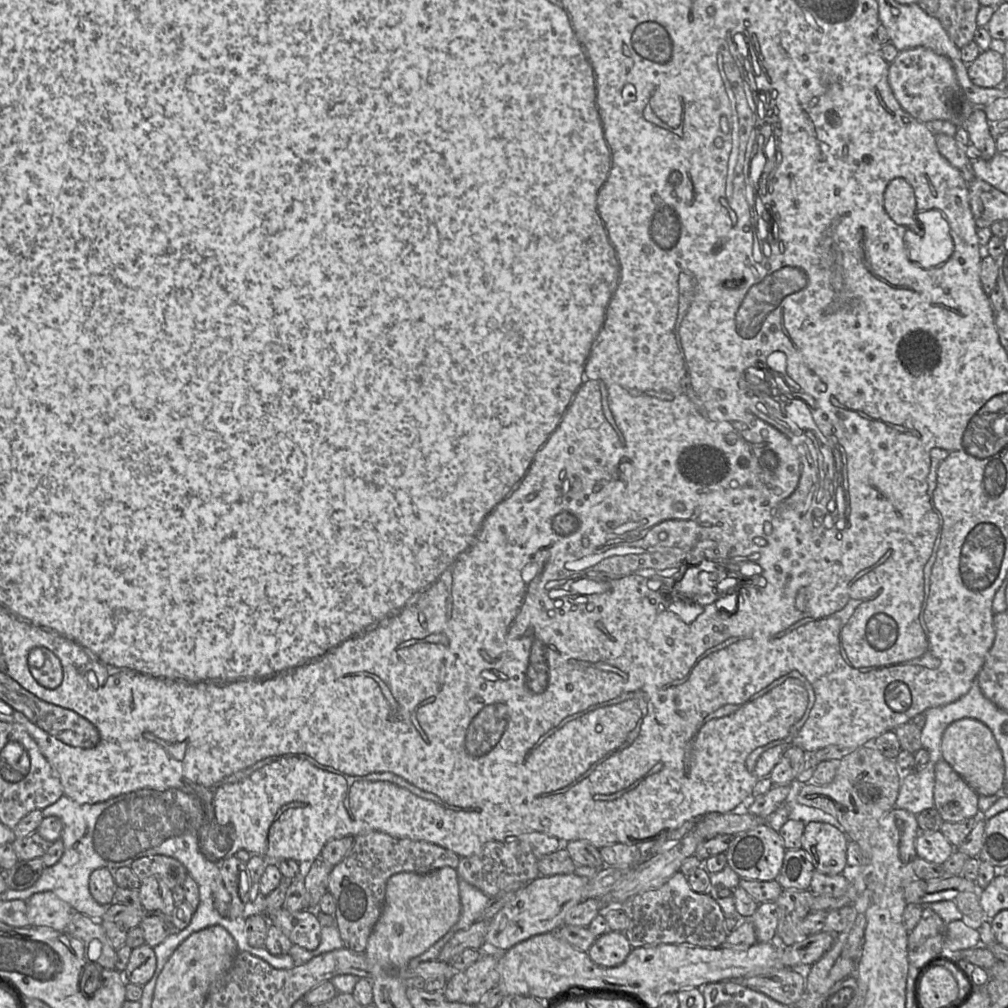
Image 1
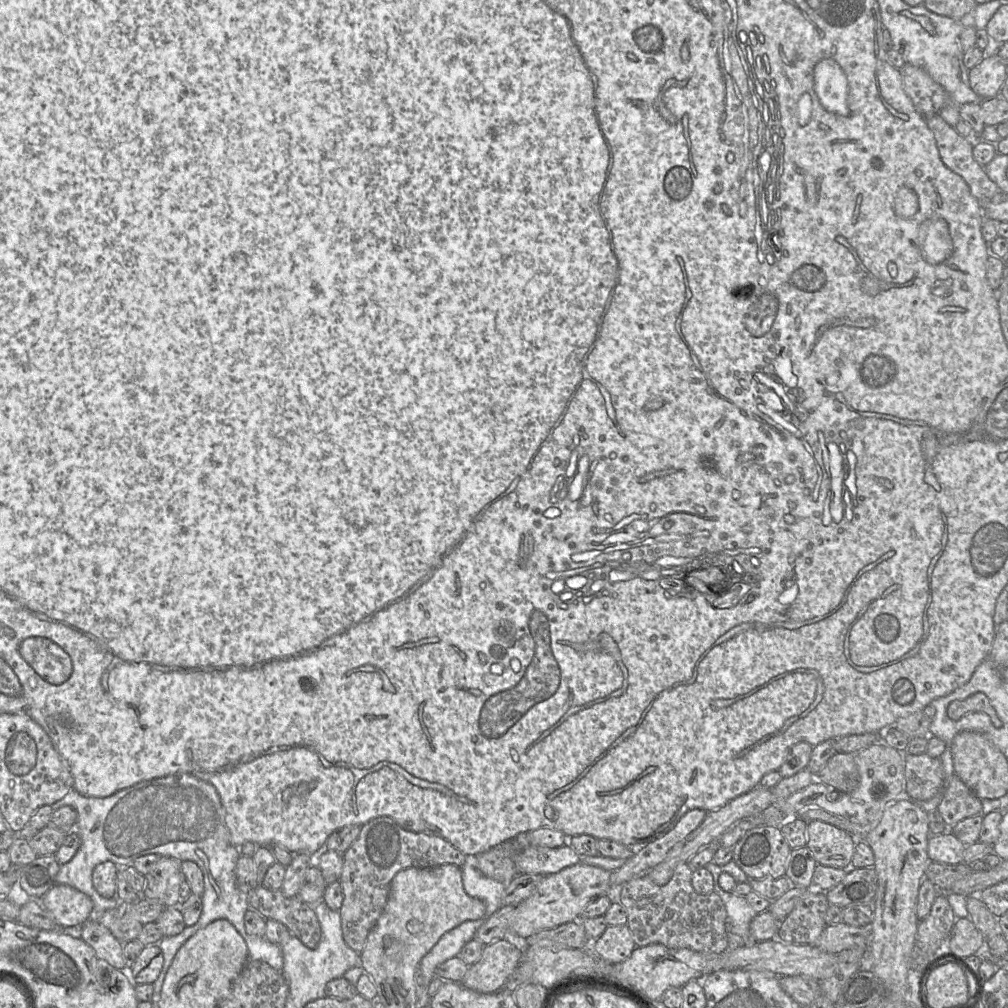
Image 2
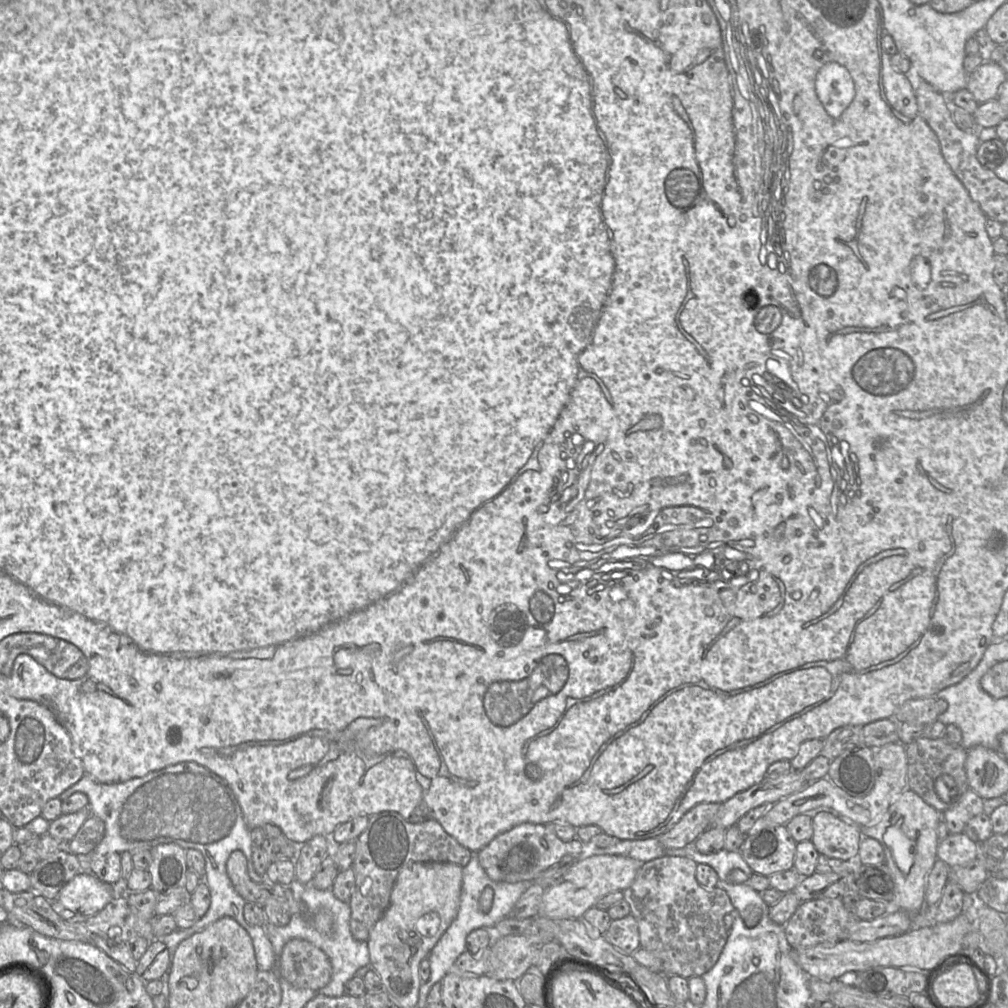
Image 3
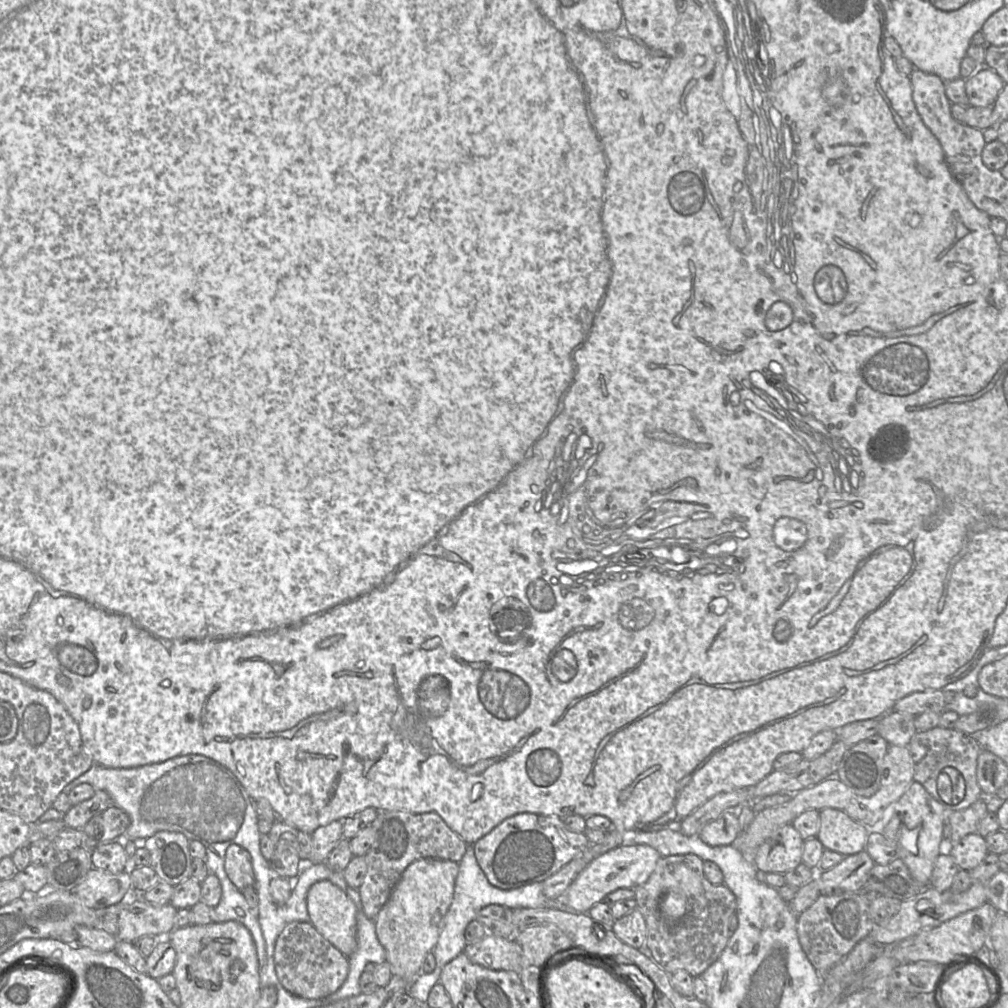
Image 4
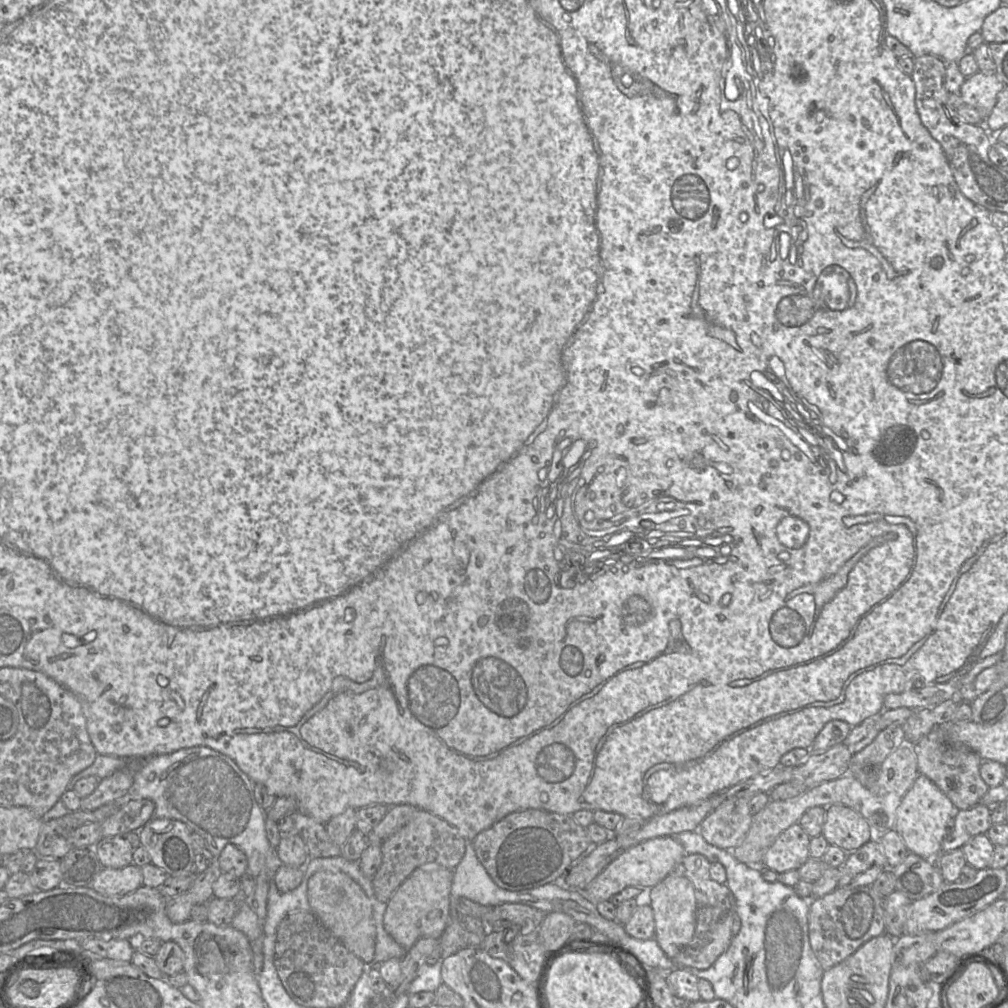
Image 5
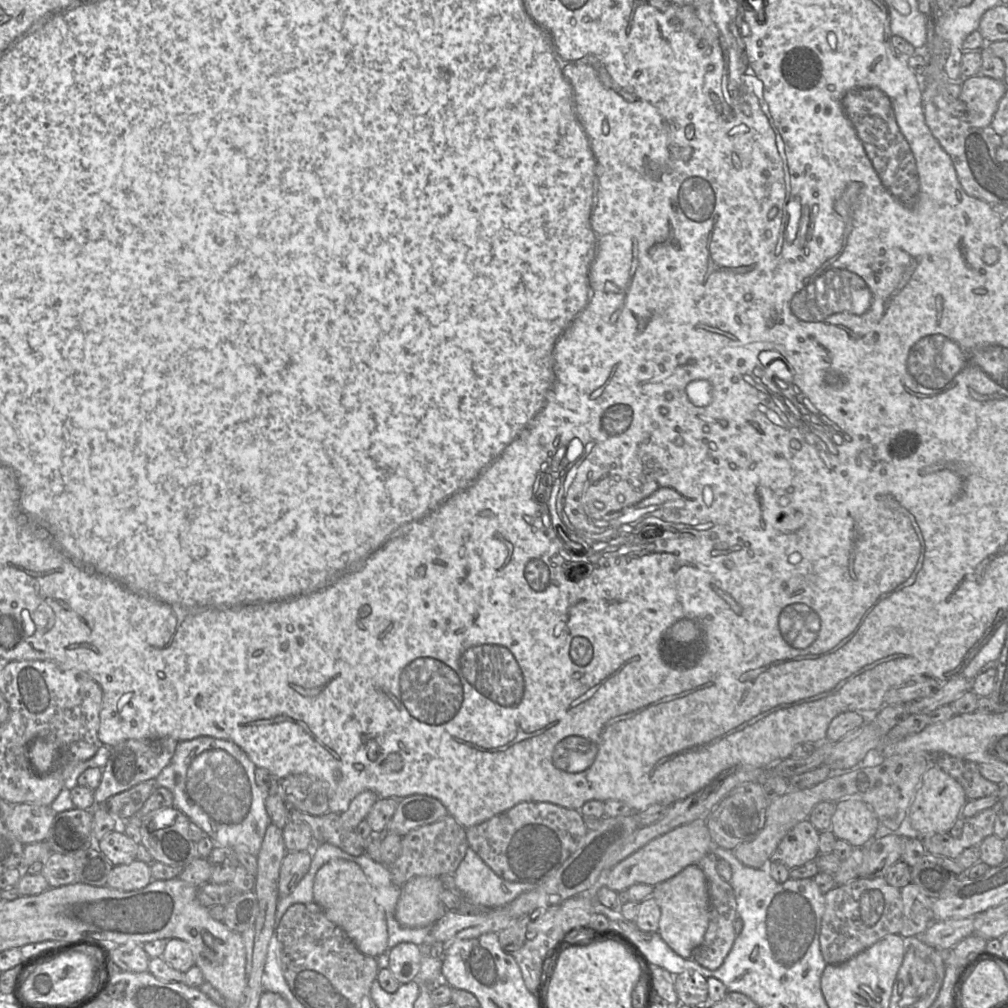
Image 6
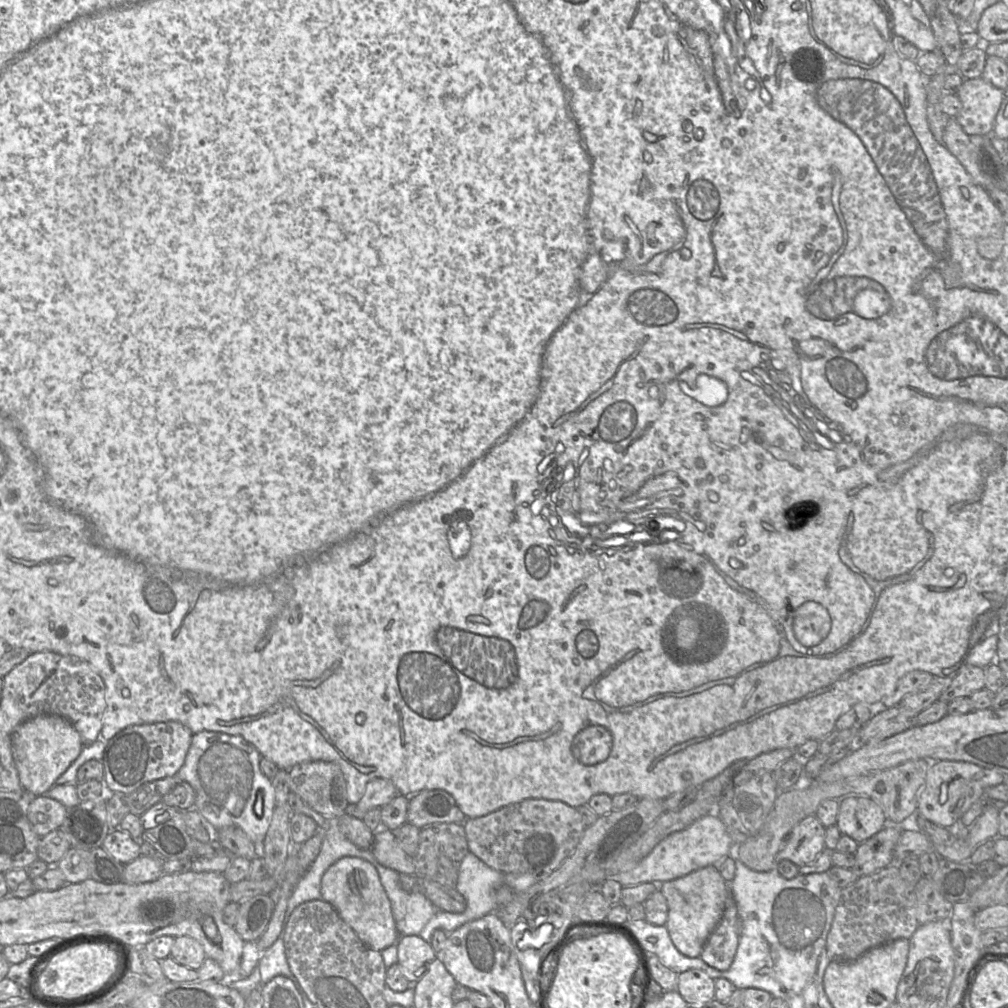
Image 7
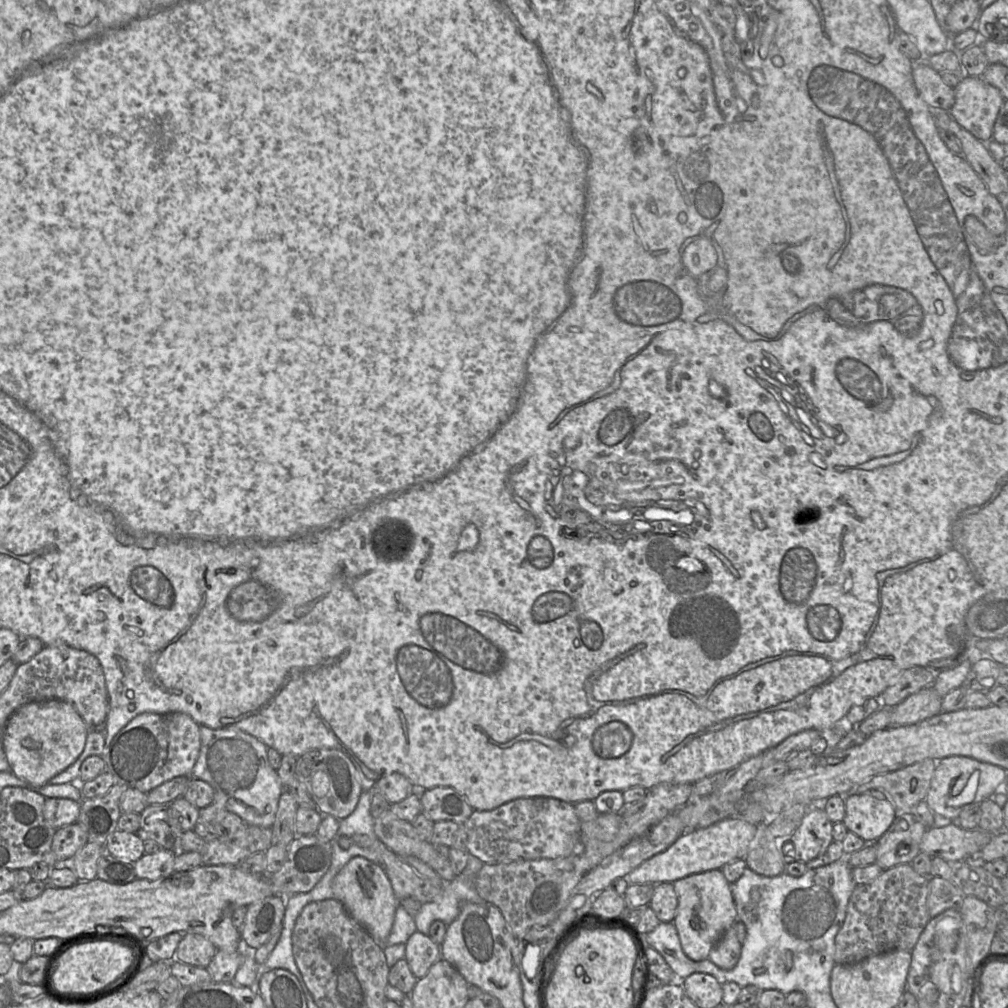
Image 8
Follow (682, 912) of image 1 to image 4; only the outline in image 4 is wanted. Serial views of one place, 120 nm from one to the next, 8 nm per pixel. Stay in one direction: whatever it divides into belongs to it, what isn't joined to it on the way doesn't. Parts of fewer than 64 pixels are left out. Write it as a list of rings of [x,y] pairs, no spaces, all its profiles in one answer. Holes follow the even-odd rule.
[[[696,854],[661,856],[647,881],[632,888],[635,889],[636,909],[642,913],[646,922],[647,938],[644,950],[670,975],[677,970],[685,970],[693,977],[700,976],[719,958],[732,934],[729,920],[737,911],[736,896],[725,884],[712,884],[704,874],[703,864],[704,861]],[[670,891],[681,893],[687,898],[686,913],[675,926],[668,926],[659,911],[662,896]]]

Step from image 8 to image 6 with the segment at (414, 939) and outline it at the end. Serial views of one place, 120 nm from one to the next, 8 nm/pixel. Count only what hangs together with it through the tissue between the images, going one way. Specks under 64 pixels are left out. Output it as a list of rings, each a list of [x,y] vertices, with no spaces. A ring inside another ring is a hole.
[[[400,943],[389,950],[388,969],[400,984],[405,984],[416,977],[421,960],[420,946],[413,943]]]

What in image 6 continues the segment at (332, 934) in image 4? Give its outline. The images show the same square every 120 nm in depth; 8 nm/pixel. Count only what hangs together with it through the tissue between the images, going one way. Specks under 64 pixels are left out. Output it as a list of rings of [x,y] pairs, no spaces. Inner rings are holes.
[[[334,859],[320,867],[314,877],[313,902],[332,923],[346,933],[362,954],[376,958],[389,951],[384,909],[378,904],[368,878],[357,863]]]

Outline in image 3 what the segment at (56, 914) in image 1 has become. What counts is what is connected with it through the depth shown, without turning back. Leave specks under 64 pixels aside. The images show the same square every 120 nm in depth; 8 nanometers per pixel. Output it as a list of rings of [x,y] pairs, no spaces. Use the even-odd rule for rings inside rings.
[[[79,873],[61,889],[55,903],[61,911],[71,916],[92,916],[114,897],[127,893],[123,880],[111,885],[102,882],[93,873]]]

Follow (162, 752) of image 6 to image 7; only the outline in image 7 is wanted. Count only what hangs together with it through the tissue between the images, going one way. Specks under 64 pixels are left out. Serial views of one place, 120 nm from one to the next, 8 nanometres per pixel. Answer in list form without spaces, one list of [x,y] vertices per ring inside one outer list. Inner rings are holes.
[[[176,721],[154,724],[132,725],[118,732],[110,740],[104,739],[105,750],[102,758],[104,767],[103,782],[106,793],[128,794],[144,783],[177,774],[184,764],[193,733],[183,724]]]

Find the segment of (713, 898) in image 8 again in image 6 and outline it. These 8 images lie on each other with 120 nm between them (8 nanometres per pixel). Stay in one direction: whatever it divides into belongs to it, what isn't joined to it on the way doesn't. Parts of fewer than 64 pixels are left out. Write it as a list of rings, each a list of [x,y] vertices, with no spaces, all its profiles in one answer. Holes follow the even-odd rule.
[[[696,864],[689,865],[675,876],[656,884],[652,897],[661,909],[658,933],[674,952],[690,959],[709,924],[708,884],[704,872]]]

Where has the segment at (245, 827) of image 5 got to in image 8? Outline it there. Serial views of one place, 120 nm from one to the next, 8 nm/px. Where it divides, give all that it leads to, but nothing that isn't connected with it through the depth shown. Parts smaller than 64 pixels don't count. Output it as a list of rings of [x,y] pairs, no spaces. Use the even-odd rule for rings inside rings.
[[[199,725],[199,732],[201,747],[191,776],[207,782],[214,789],[212,805],[238,815],[247,825],[271,828],[284,788],[276,770],[269,764],[268,747],[254,736],[240,730],[212,729]]]

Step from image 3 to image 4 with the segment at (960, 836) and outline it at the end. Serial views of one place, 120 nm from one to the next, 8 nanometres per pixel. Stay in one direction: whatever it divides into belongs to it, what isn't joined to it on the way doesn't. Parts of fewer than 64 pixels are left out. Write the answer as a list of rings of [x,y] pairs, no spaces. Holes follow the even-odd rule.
[[[976,832],[947,845],[941,853],[948,853],[960,869],[970,871],[984,860],[988,849],[985,837]]]

